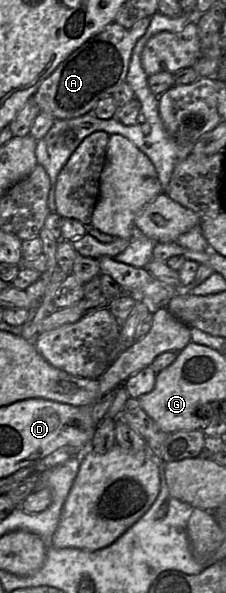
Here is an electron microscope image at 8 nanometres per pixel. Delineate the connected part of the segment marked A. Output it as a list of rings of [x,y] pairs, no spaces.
[[[151,17],[141,18],[129,28],[113,22],[73,51],[42,81],[32,96],[40,112],[51,115],[55,120],[76,118],[92,112],[99,100],[111,96],[126,80],[132,50],[145,34],[150,20]]]

